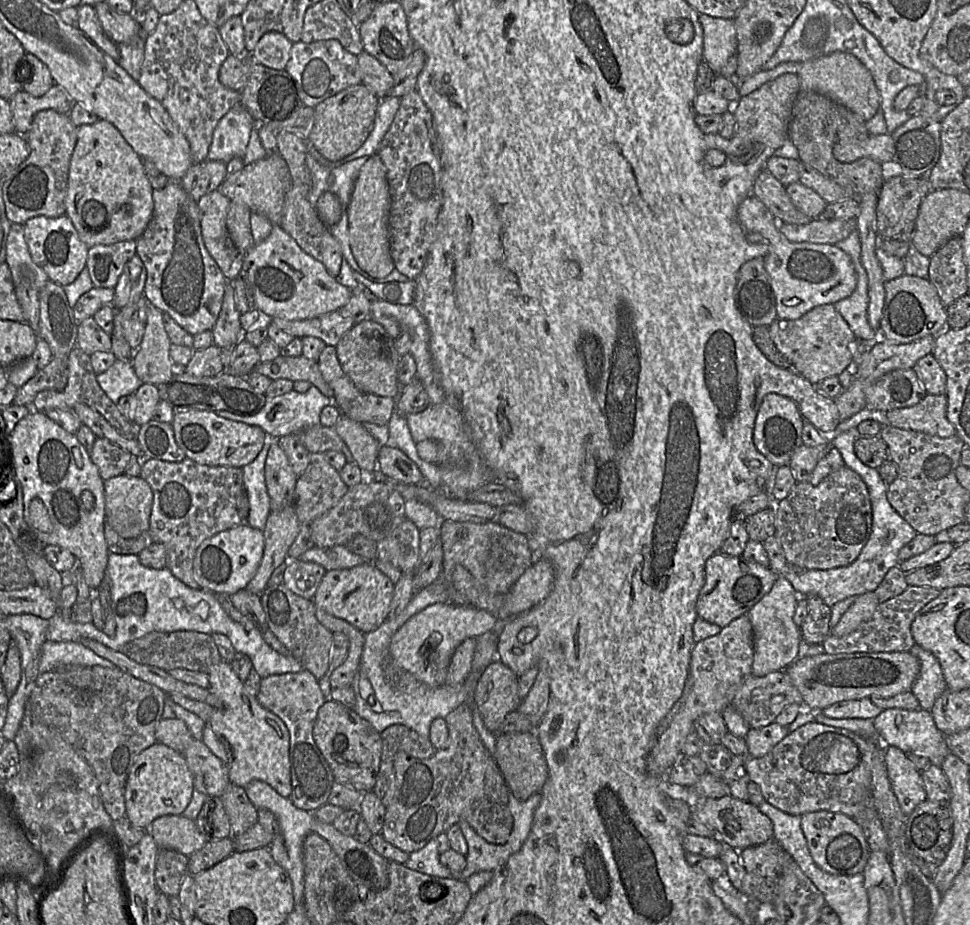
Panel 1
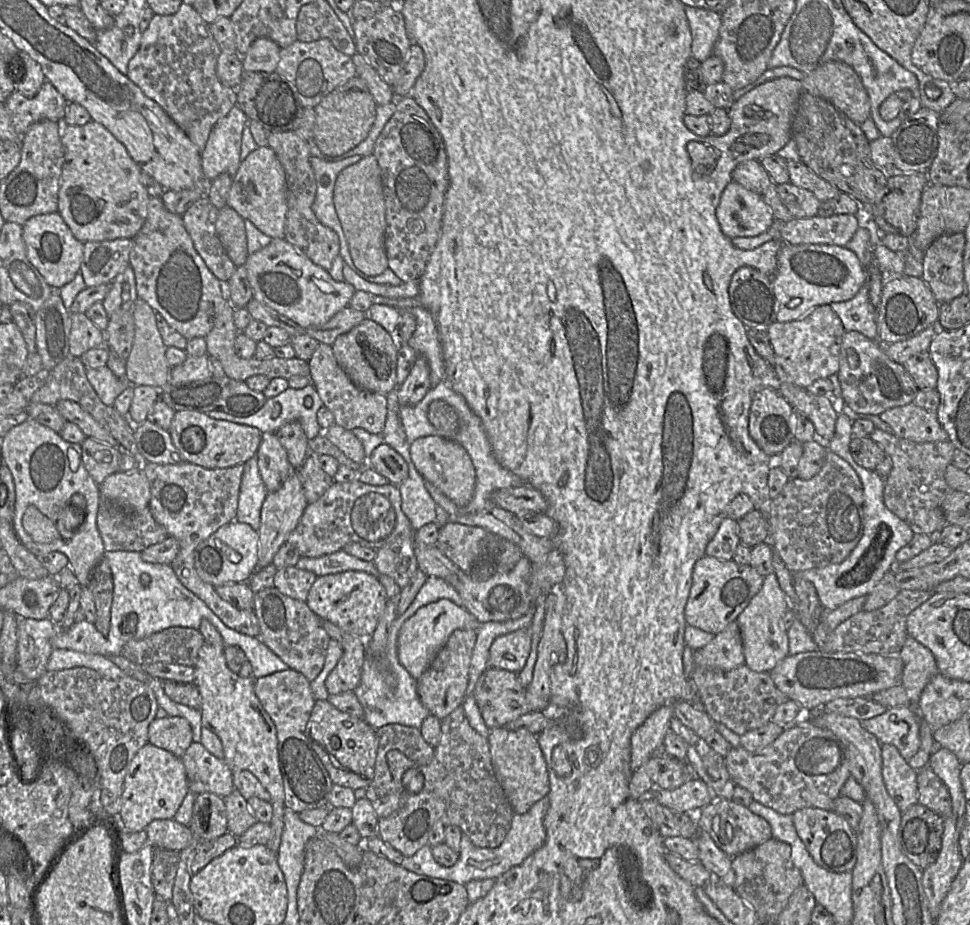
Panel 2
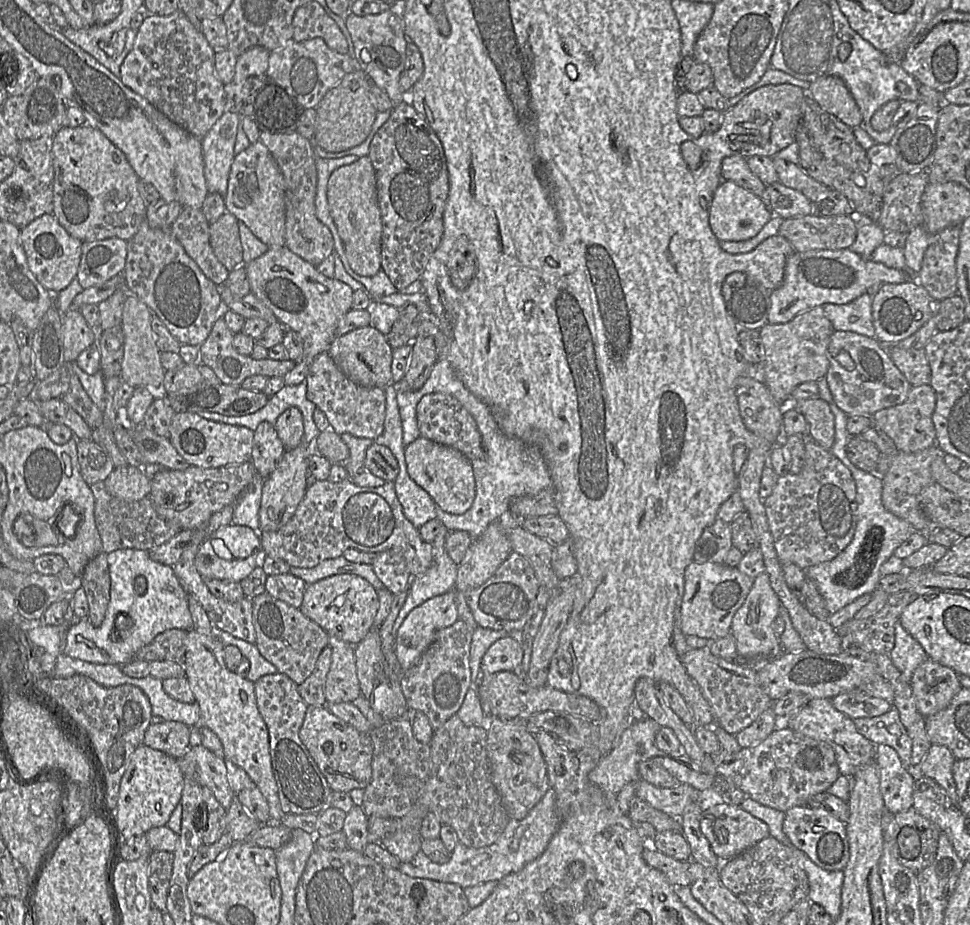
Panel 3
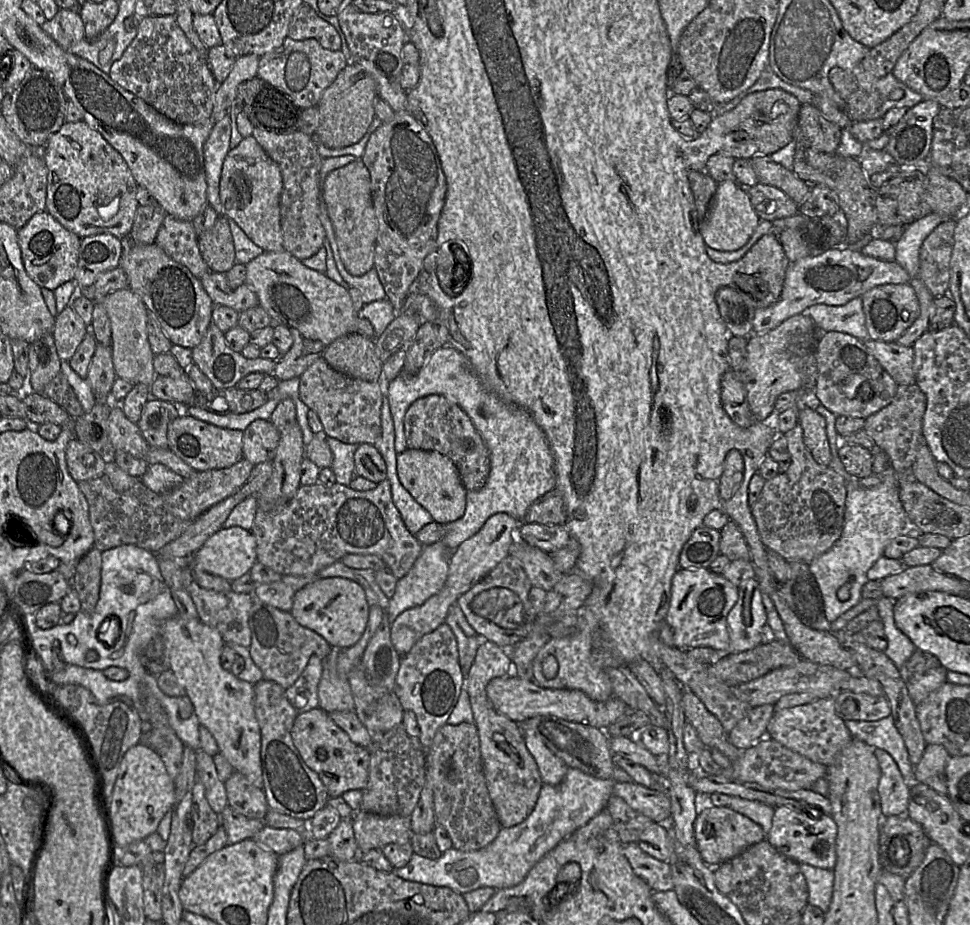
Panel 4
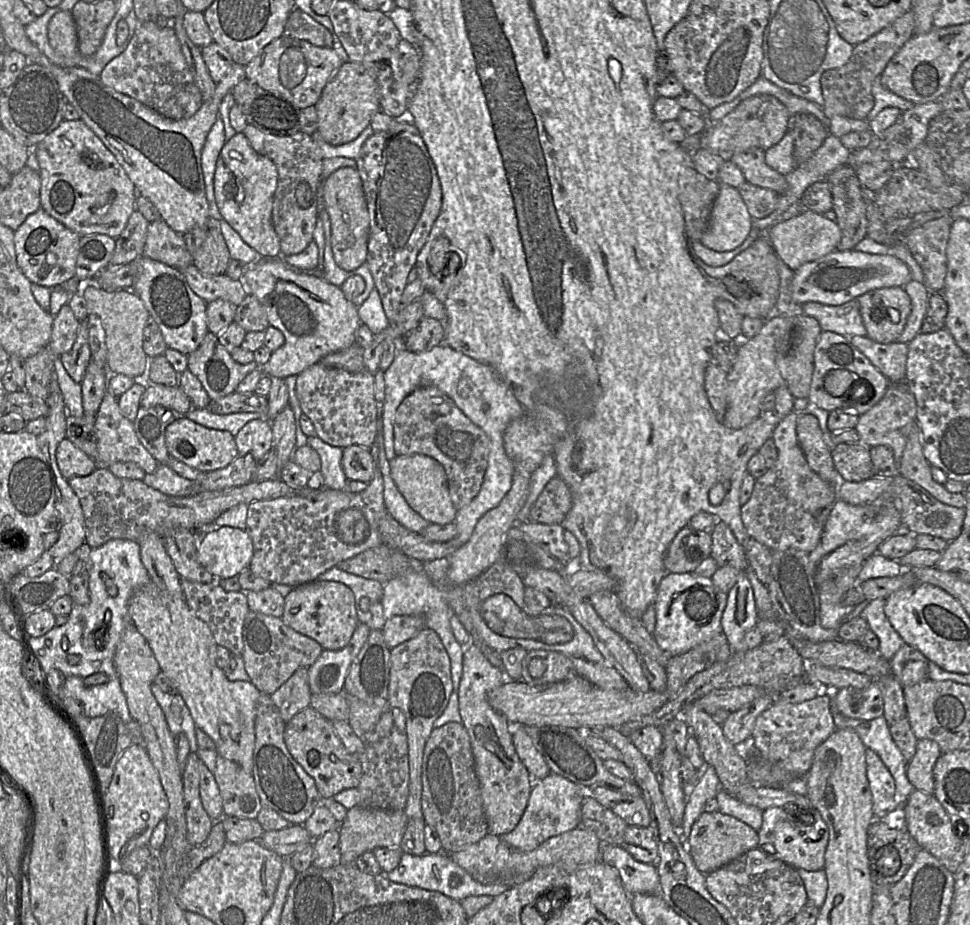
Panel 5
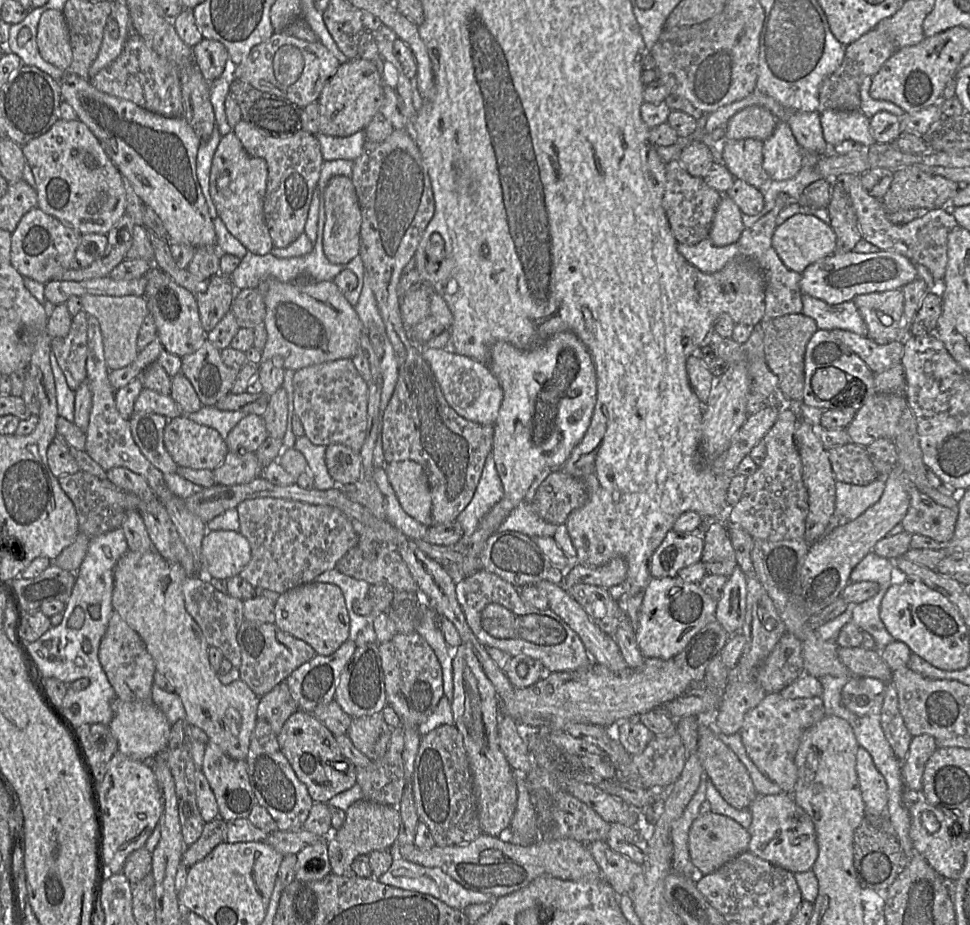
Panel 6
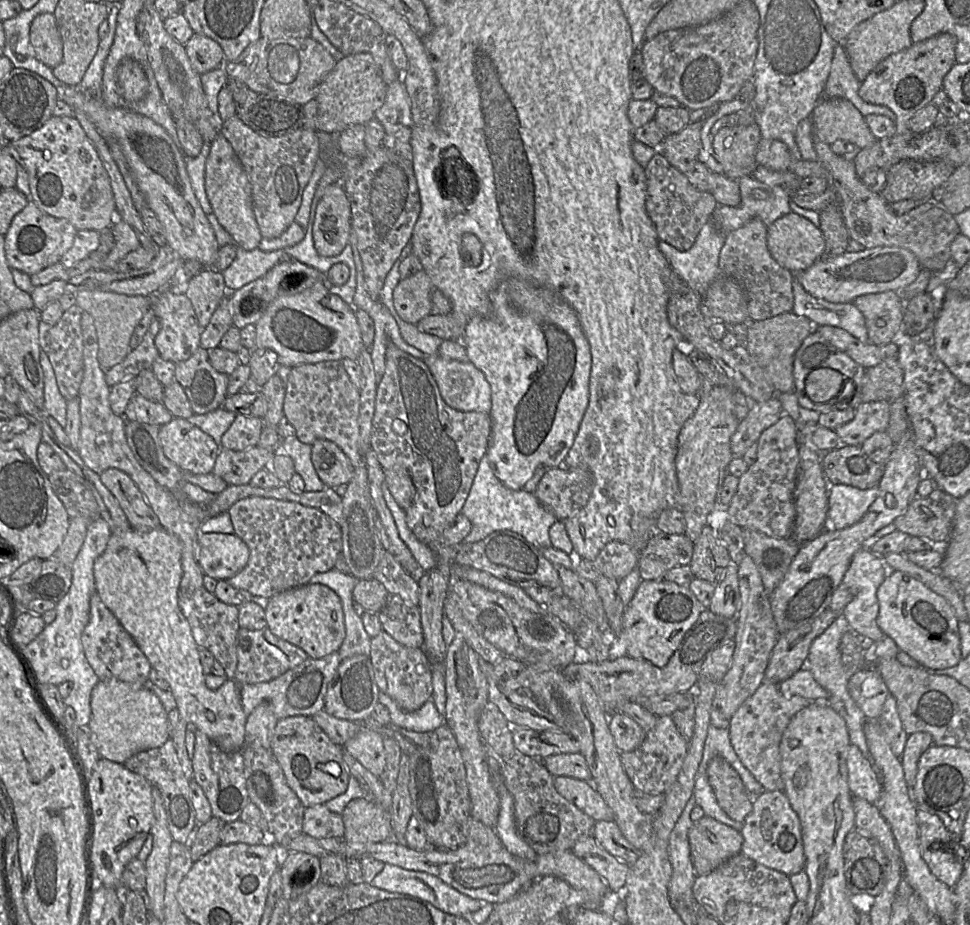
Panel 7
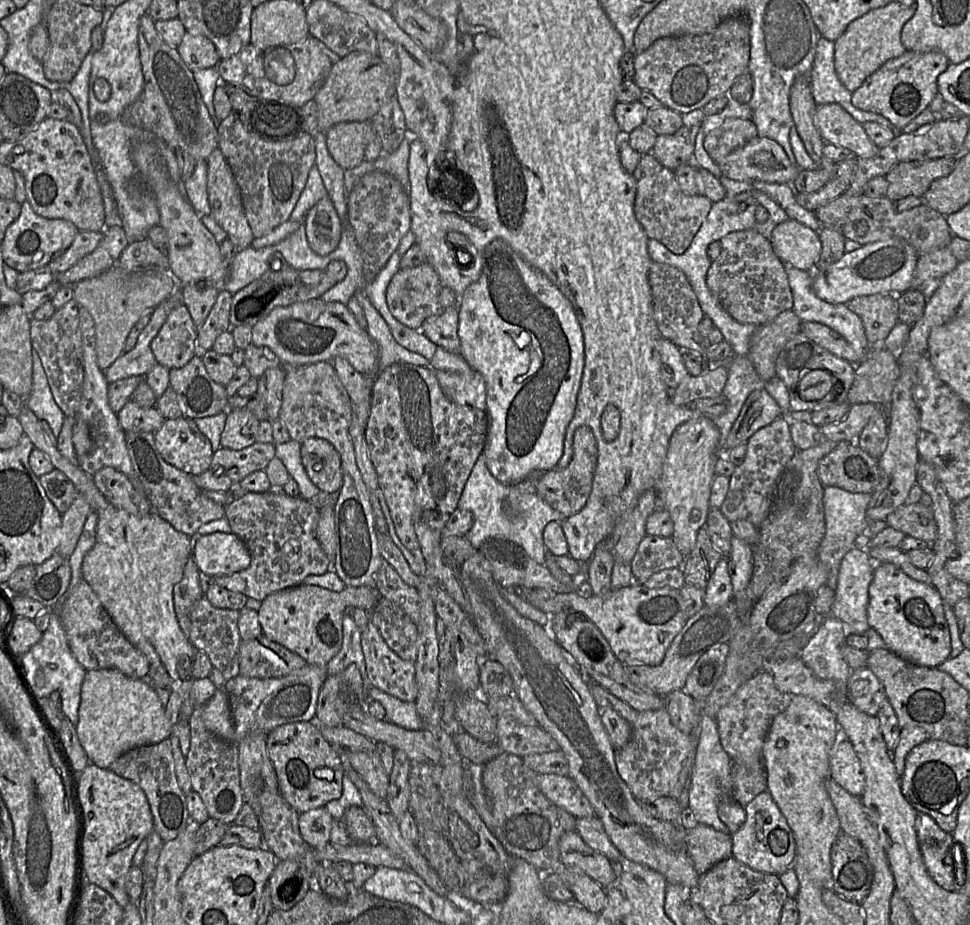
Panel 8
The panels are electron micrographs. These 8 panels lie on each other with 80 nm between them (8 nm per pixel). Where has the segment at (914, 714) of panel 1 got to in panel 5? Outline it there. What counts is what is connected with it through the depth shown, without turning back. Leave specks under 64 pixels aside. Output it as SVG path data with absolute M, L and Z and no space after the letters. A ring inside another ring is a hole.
M826 689L831 694L831 712L834 718L834 723L836 725L837 729L850 729L857 733L863 744L866 746L866 748L870 748L873 750L882 760L882 762L885 764L885 766L890 771L892 777L895 781L895 799L899 805L899 807L903 807L910 796L910 794L913 792L914 787L909 781L907 777L907 764L908 761L905 760L904 756L902 755L900 749L895 744L886 719L883 717L877 717L872 720L861 720L861 719L855 719L855 718L849 718L843 714L841 714L835 704L835 691Z

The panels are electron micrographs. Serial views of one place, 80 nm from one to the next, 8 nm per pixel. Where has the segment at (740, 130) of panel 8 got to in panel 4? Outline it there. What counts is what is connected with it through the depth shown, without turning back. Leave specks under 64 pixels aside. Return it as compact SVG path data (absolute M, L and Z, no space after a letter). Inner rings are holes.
M754 156L750 162L758 183L779 188L797 204L801 204L809 195L811 185L797 177L792 170L774 162L770 156Z

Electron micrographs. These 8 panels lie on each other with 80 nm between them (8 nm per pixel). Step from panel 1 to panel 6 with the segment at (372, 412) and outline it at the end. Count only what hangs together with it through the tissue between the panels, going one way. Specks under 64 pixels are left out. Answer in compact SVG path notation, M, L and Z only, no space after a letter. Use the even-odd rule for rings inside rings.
M352 358L311 365L294 371L293 409L313 444L343 444L360 453L367 435L369 389Z

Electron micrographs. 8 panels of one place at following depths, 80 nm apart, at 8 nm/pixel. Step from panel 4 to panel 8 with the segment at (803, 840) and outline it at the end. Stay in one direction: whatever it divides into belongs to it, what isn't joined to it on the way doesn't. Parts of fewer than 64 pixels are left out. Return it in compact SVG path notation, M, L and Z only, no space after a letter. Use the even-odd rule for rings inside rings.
M766 790L744 806L746 818L740 829L732 833L731 856L753 870L780 875L794 868L796 842L786 818Z

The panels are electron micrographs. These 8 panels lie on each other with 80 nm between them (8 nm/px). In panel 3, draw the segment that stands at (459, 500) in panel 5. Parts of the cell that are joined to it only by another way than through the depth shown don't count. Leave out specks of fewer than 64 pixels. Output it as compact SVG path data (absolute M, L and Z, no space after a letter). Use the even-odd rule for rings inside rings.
M442 393L425 395L417 404L416 419L420 437L461 452L471 463L484 459L485 452L480 432L467 410L454 398Z

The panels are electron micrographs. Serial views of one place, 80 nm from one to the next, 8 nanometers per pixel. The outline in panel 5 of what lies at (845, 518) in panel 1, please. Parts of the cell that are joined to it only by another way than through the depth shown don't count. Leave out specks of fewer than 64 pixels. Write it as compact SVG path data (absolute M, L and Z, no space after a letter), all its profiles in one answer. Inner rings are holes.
M791 411L776 424L771 439L777 447L778 457L765 474L755 479L751 497L741 506L741 520L748 535L770 550L797 549L811 553L820 542L826 521L838 498L835 489L822 480L806 460L797 439L798 417L799 413Z

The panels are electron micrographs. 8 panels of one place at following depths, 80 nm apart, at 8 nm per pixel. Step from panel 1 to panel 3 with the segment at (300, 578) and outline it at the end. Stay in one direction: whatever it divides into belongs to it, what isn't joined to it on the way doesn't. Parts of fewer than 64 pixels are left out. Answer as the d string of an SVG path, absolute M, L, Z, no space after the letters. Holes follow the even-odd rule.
M290 573L268 576L265 591L272 597L292 607L299 608L302 604L307 584Z

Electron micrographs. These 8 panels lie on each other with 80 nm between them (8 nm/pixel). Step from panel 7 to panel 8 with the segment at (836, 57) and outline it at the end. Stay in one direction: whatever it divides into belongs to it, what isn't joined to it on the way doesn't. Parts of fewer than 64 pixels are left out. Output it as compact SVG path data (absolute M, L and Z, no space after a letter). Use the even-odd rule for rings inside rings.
M821 37L817 42L816 52L810 72L812 95L817 105L837 103L860 123L869 121L889 129L897 129L880 114L864 111L852 105L852 93L839 80L834 67L834 41Z

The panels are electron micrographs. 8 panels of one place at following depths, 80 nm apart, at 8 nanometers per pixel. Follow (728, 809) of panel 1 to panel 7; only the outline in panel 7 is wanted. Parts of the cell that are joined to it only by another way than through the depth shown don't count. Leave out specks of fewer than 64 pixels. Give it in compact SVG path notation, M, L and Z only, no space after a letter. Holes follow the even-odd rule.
M704 815L692 824L689 843L697 875L706 875L740 853L743 837L740 831Z

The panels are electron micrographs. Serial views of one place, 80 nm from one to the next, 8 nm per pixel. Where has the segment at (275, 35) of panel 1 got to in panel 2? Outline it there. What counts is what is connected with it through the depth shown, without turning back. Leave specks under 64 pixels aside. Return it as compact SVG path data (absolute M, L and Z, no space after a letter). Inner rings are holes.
M268 38L255 40L242 57L244 73L275 72L280 59L280 50L278 44Z

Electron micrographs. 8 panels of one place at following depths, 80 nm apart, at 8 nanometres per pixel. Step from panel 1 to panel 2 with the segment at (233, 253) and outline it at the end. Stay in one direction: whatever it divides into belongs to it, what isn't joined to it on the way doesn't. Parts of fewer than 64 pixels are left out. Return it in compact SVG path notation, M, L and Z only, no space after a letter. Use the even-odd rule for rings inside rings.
M202 197L186 210L182 220L206 266L221 283L227 283L237 267L226 254L216 233L218 212L207 197Z

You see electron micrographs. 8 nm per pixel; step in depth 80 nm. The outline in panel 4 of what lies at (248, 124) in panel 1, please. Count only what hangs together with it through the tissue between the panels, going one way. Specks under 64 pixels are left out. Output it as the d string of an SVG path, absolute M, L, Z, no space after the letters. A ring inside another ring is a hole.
M228 114L217 121L203 145L204 169L207 184L207 204L219 216L223 215L219 184L223 162L230 148L231 120Z

